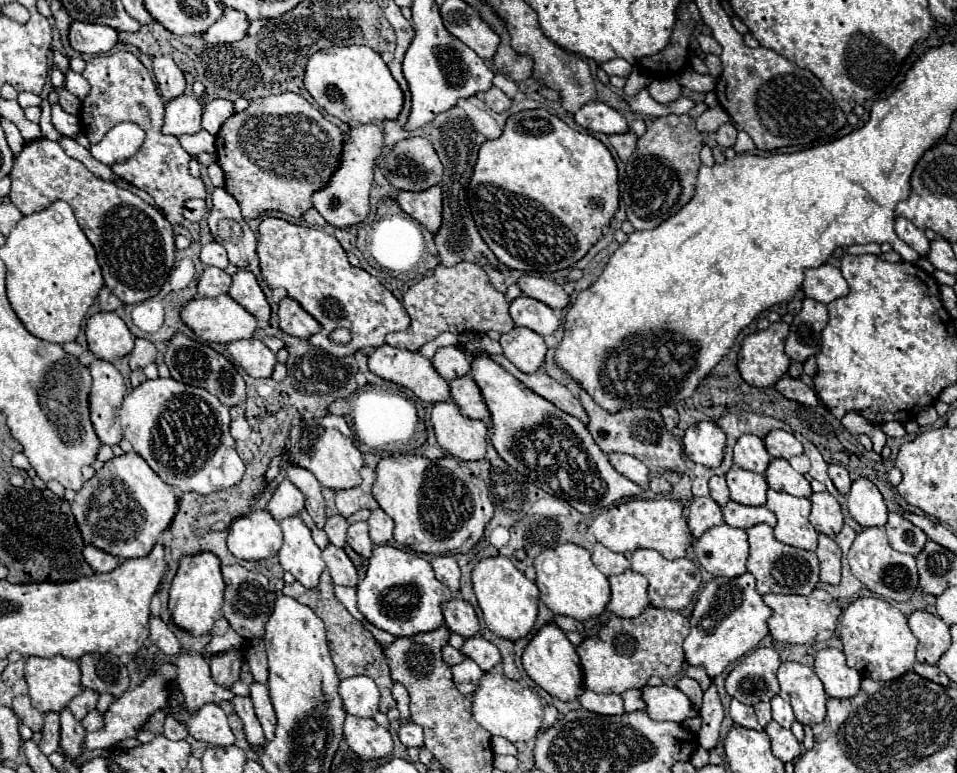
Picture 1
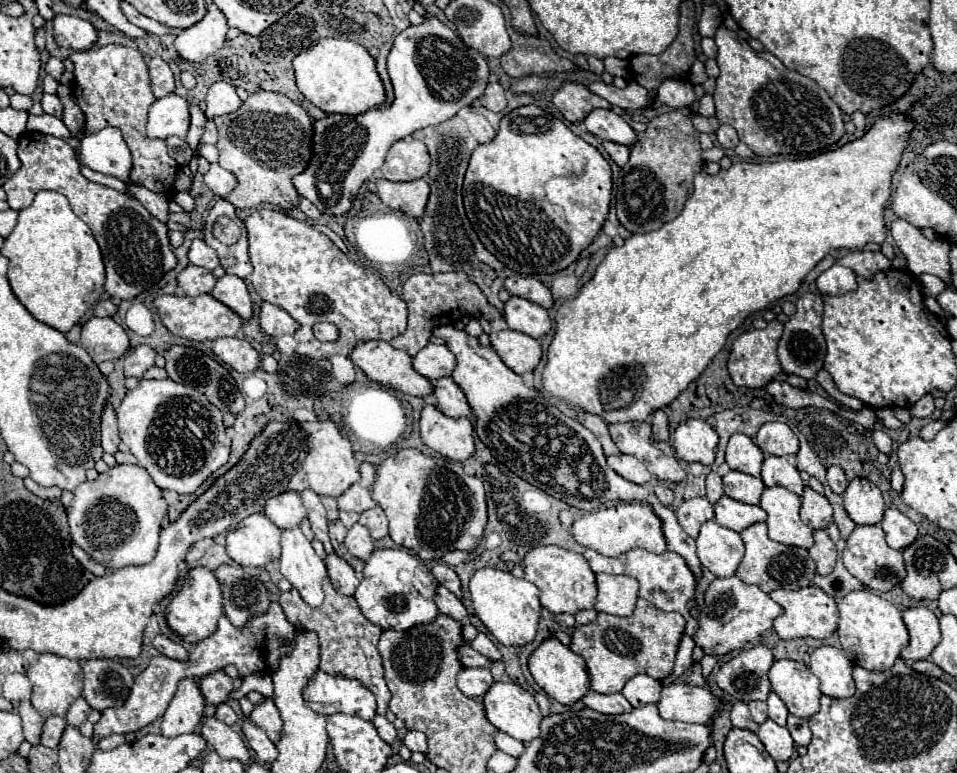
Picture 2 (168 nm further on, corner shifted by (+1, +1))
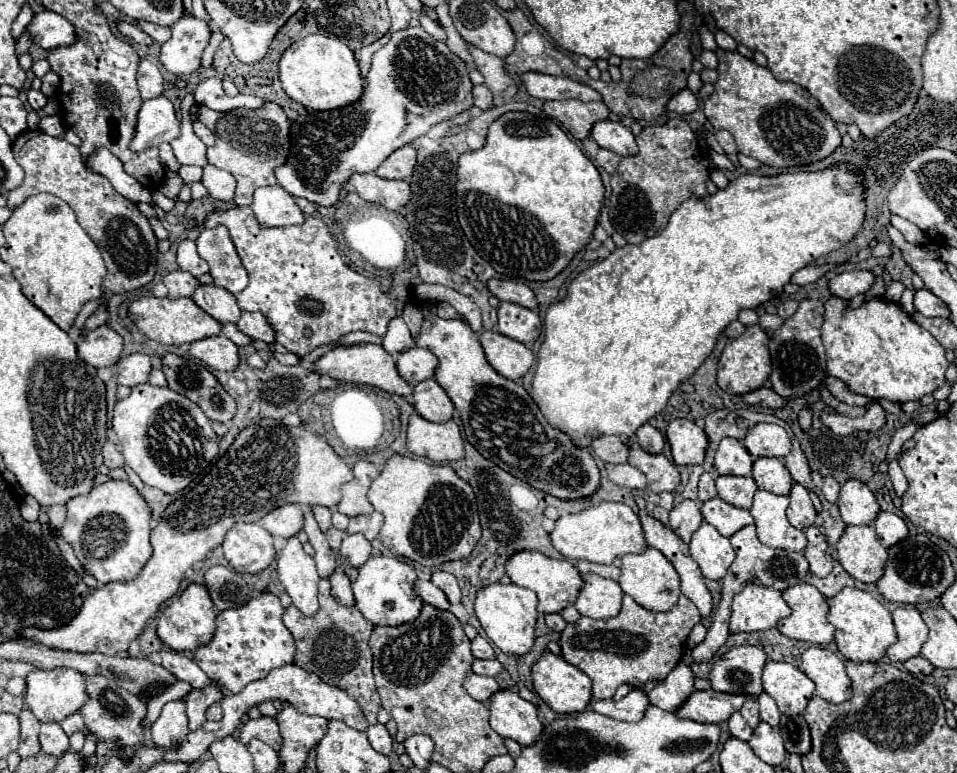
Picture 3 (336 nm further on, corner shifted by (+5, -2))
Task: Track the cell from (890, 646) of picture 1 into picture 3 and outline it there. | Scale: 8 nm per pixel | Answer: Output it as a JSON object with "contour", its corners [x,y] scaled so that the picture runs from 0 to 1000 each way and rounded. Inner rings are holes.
{"contour":[[[882,761],[871,774],[867,774],[865,805],[874,812],[871,828],[880,849],[897,859],[917,856],[926,846],[928,836],[932,836],[938,828],[932,794],[915,774],[897,761]]]}

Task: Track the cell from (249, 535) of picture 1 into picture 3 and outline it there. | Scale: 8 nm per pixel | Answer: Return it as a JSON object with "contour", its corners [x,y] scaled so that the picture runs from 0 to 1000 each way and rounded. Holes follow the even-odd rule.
{"contour":[[[270,675],[245,678],[234,696],[234,722],[247,740],[272,740],[286,724],[284,691]]]}

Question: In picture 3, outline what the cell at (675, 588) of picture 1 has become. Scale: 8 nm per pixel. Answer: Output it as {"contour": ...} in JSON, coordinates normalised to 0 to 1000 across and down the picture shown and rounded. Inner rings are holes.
{"contour":[[[675,709],[671,717],[654,717],[650,719],[650,745],[648,758],[652,768],[660,771],[669,784],[681,789],[681,792],[698,792],[711,774],[711,745],[706,735],[700,730],[700,724],[688,714],[685,709]]]}

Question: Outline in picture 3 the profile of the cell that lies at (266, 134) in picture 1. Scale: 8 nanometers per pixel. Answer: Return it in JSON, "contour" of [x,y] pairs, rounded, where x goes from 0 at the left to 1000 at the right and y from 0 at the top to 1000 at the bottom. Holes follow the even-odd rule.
{"contour":[[[276,132],[268,142],[249,140],[242,145],[224,145],[209,137],[209,155],[224,171],[226,186],[217,191],[217,210],[226,217],[238,220],[249,241],[245,261],[249,266],[261,266],[263,251],[272,241],[286,241],[286,220],[299,212],[303,199],[303,155],[288,132]]]}

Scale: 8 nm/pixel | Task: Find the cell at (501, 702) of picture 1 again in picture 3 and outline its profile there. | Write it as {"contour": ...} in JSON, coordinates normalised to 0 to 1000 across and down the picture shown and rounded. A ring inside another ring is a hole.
{"contour":[[[520,893],[512,900],[512,939],[525,955],[535,955],[543,965],[554,965],[566,947],[560,913],[533,893]]]}

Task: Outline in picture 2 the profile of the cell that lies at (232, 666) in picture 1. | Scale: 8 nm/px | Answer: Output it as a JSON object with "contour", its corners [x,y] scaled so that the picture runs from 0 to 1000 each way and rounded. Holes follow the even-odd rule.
{"contour":[[[226,868],[226,871],[211,876],[209,891],[211,891],[211,902],[213,902],[215,912],[228,912],[240,902],[242,878],[238,873],[234,873],[232,868]]]}

